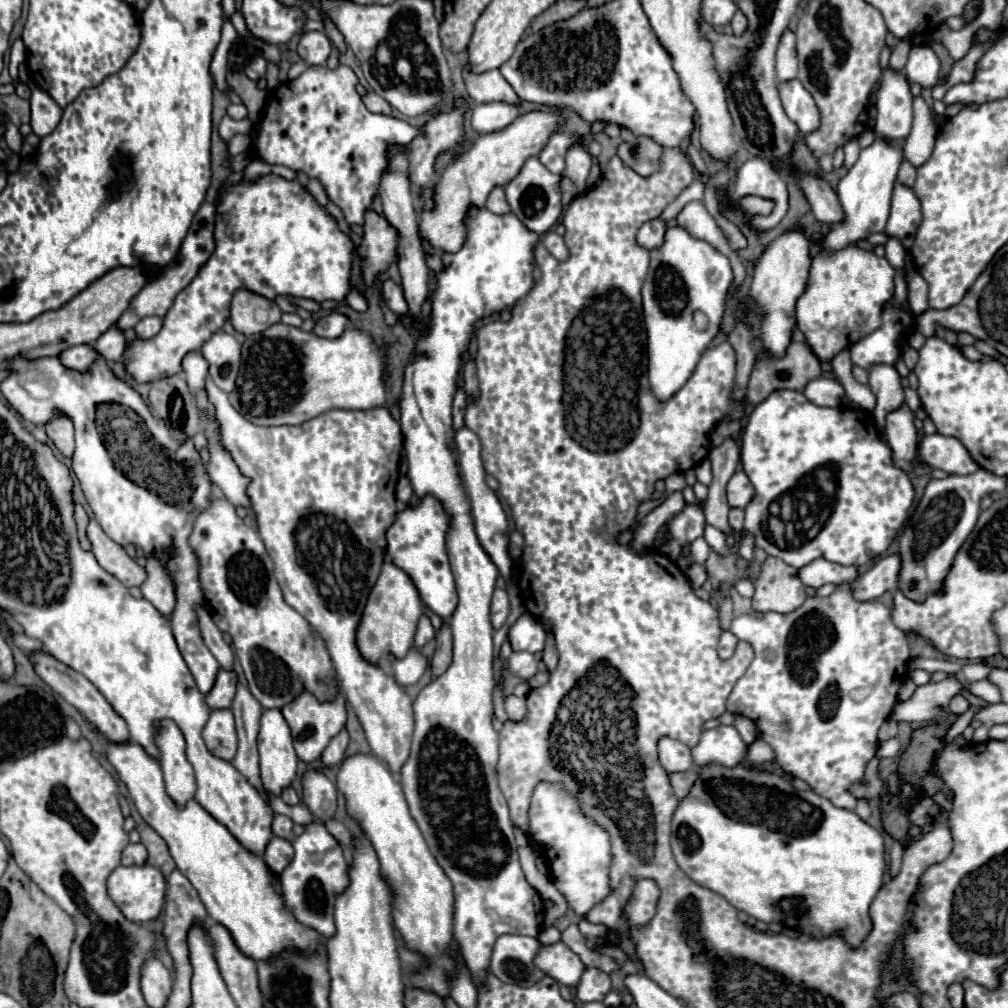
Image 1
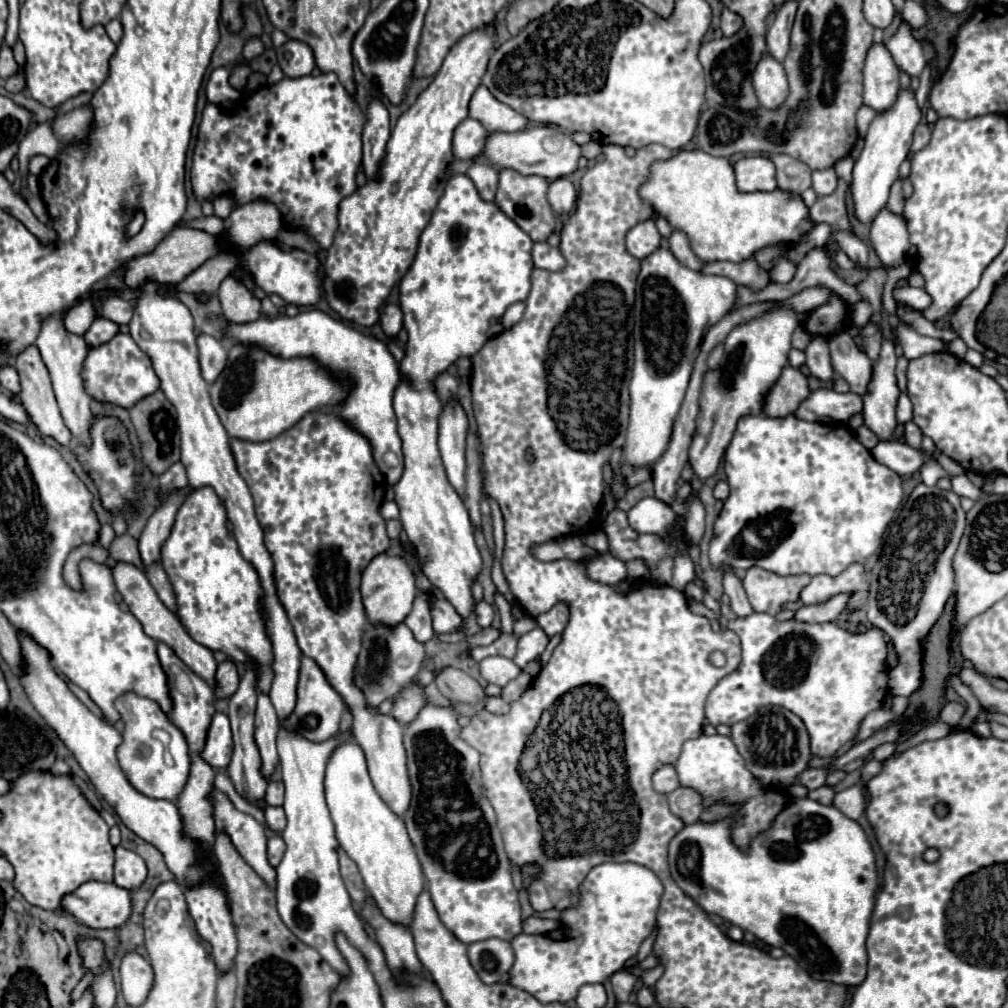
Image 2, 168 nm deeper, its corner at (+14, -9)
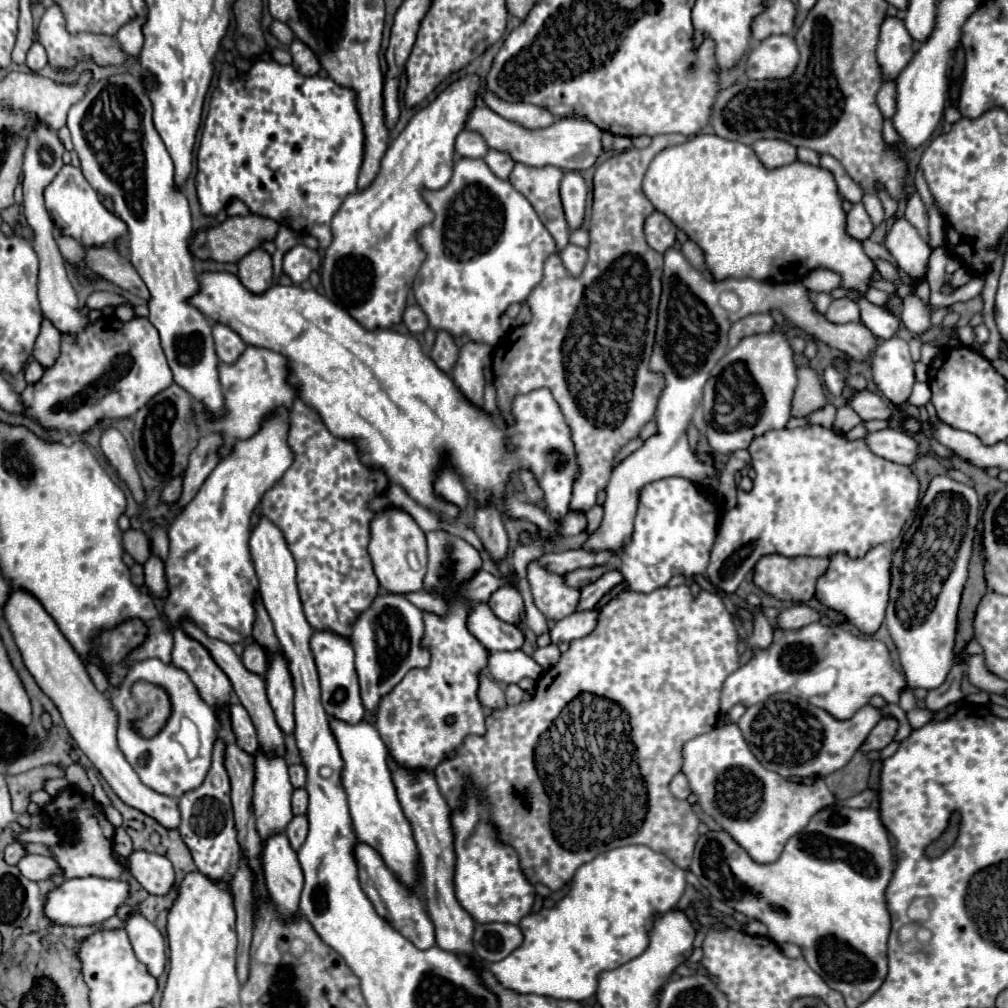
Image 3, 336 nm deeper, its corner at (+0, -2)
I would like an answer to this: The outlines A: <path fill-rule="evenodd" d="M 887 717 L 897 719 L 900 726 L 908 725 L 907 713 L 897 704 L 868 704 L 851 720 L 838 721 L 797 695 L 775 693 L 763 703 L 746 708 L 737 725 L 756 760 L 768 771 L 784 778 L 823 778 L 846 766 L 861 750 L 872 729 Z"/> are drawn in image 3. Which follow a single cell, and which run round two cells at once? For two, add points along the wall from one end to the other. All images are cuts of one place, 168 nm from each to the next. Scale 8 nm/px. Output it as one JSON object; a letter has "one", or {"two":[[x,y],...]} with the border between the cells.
{"A":"one"}

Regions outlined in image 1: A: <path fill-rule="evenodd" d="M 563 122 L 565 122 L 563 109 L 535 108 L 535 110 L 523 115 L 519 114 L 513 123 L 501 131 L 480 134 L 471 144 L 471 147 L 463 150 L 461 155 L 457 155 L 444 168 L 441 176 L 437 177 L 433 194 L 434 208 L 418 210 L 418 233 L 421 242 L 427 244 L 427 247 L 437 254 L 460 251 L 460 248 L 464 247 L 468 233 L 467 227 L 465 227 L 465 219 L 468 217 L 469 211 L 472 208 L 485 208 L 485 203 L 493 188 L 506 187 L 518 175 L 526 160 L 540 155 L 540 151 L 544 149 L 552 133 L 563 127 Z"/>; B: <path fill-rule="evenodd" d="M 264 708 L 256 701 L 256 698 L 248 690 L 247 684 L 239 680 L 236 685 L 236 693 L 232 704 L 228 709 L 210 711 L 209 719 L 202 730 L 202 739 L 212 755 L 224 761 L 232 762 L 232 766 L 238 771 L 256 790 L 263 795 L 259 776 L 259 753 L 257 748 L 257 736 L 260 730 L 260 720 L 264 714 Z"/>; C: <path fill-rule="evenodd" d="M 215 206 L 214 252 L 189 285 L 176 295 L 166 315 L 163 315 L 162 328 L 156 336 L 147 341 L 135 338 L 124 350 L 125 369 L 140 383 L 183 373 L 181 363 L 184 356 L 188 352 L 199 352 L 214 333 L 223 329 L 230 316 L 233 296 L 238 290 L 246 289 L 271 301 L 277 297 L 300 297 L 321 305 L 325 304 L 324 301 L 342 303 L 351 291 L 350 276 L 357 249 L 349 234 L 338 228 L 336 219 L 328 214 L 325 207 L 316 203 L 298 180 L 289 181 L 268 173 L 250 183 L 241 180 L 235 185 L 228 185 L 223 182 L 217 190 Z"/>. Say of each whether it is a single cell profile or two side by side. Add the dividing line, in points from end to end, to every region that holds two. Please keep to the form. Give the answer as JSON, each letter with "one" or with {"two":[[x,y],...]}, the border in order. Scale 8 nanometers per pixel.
{"A":"one","B":{"two":[[229,708],[233,714],[237,739],[236,751],[232,761]]},"C":"one"}

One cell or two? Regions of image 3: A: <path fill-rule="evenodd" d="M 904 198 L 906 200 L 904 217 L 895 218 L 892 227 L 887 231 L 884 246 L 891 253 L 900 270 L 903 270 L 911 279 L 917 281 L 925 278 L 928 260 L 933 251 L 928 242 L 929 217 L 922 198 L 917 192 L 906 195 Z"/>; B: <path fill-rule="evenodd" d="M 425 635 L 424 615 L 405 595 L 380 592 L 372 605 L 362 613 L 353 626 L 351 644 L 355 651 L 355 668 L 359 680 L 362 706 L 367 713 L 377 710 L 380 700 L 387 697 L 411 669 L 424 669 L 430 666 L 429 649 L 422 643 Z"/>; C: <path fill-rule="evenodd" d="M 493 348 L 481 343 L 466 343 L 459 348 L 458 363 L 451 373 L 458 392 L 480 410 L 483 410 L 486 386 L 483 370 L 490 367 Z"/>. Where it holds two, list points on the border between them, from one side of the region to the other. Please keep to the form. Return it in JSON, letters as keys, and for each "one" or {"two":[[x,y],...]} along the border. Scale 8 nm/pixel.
{"A":{"two":[[904,216],[916,228],[927,241]]},"B":"one","C":"one"}

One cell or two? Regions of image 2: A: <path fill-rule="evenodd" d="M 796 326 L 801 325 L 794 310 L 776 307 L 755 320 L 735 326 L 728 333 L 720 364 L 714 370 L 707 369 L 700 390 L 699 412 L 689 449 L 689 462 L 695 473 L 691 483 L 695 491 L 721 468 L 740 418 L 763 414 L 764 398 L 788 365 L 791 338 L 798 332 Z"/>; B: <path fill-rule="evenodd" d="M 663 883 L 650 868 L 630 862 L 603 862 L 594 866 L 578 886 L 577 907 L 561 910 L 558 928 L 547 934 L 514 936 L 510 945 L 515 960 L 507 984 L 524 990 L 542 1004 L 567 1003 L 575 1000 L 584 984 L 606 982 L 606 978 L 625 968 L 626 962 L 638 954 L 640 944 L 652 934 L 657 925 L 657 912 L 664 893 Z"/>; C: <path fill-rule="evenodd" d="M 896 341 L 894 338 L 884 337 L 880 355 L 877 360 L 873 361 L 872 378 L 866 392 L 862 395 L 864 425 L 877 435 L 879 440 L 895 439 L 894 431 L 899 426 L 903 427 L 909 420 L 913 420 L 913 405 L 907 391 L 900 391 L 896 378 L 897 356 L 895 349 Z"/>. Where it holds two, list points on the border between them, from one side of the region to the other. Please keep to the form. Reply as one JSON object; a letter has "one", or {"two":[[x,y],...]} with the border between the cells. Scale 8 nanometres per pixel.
{"A":"one","B":"one","C":{"two":[[901,391],[897,397],[895,407],[895,417],[898,426]]}}

